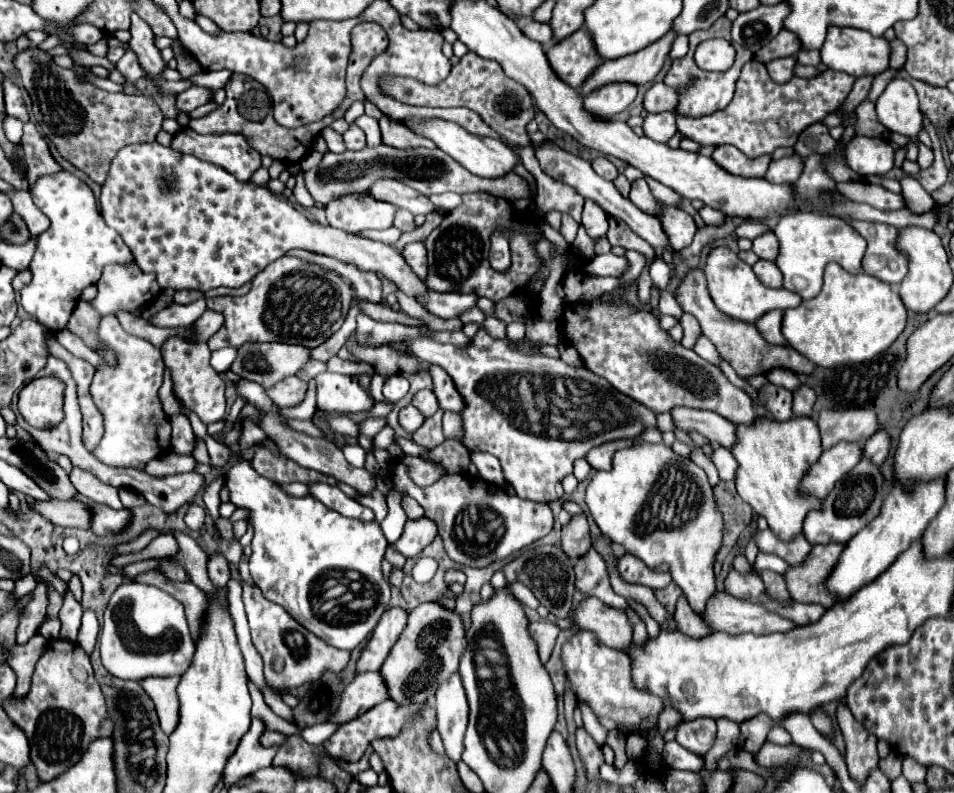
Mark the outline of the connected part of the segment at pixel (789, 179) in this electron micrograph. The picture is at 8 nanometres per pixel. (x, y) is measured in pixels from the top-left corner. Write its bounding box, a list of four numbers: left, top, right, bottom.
[764,154,802,184]

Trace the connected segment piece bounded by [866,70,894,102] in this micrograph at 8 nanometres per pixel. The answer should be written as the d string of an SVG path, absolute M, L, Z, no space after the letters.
M886 70L886 72L882 72L880 76L876 76L876 78L874 78L874 82L872 82L870 94L866 96L866 100L876 102L876 100L878 100L878 96L884 92L884 88L886 88L886 84L890 82L890 78L892 78L892 76L894 76L894 70Z

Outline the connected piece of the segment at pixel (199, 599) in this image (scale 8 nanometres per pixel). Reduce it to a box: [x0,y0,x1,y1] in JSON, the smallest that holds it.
[136,570,208,642]

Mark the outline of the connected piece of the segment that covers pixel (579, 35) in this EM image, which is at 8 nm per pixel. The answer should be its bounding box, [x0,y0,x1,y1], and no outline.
[546,26,604,90]

